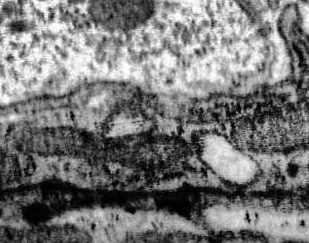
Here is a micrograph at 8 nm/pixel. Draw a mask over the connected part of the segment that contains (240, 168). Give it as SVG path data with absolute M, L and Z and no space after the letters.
M199 132L195 146L201 162L227 184L247 186L259 174L257 164L221 132Z

